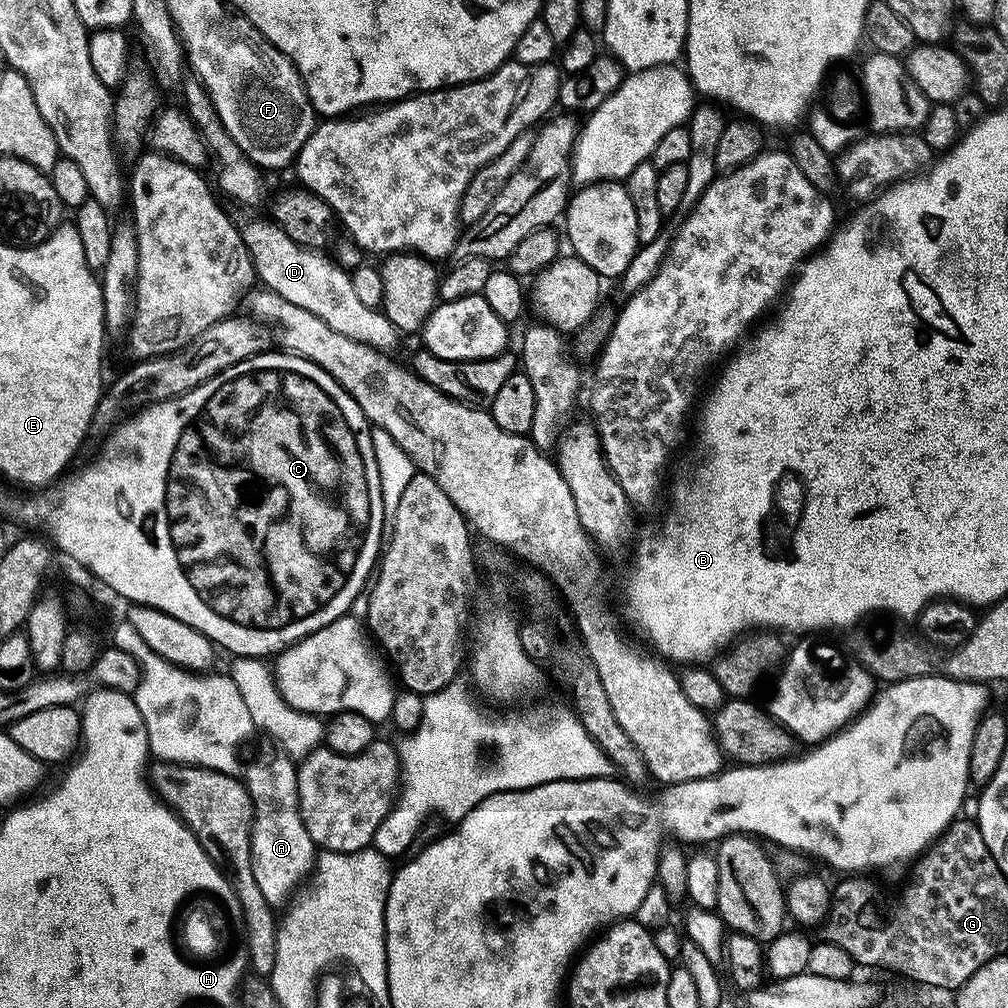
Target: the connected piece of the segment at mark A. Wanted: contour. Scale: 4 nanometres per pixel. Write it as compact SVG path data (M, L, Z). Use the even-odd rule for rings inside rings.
M279 754L273 760L260 760L248 768L246 783L256 817L252 823L252 861L254 879L262 889L266 902L280 910L289 903L290 897L311 877L318 859L318 849L304 825L300 813L300 795L298 794L298 764L295 759Z

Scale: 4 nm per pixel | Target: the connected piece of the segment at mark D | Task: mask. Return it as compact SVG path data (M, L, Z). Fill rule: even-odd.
M268 218L252 220L248 225L243 225L242 244L252 256L252 265L256 267L259 283L267 291L286 298L286 302L294 302L294 306L302 306L302 310L310 310L310 314L322 318L322 322L326 322L330 330L338 330L338 334L346 334L346 338L354 338L354 342L362 342L380 352L395 353L398 338L395 326L388 321L383 311L370 309L358 299L351 275L335 259L327 260L319 251L303 248L301 244L294 242L294 238L290 238L290 234L280 229L279 224Z

